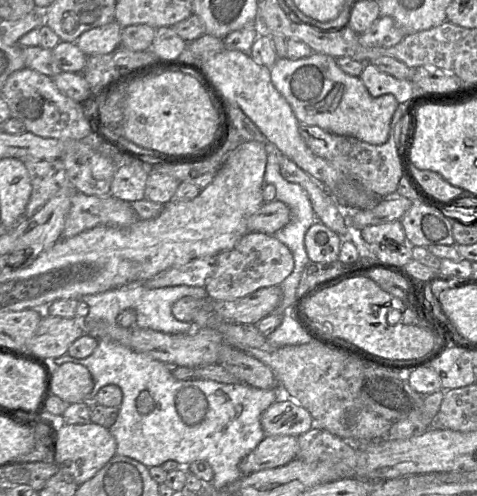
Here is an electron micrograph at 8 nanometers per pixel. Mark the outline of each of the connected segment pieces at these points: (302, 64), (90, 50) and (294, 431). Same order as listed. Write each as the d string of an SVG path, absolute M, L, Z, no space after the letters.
M315 52L295 60L278 58L270 68L270 76L299 123L318 126L337 135L352 136L372 145L381 145L388 140L398 101L392 94L372 97L359 77L341 70L336 58Z
M113 20L83 32L75 43L86 55L107 54L120 45L122 28Z
M296 401L274 402L261 415L266 436L299 436L315 427L311 414Z

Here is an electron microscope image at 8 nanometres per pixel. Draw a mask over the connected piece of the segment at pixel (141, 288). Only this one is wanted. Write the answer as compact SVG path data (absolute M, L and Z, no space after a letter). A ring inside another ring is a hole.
M128 284L102 293L85 295L79 300L85 302L89 307L88 315L82 319L82 321L84 321L86 332L88 329L88 323L97 322L100 320L116 322L117 316L123 310L132 308L137 314L135 321L136 327L148 328L166 334L185 334L193 333L195 325L193 322L183 322L177 320L172 313L173 304L185 296L191 296L198 300L210 299L207 296L204 287L181 285L162 288L149 288L145 286L145 284Z

